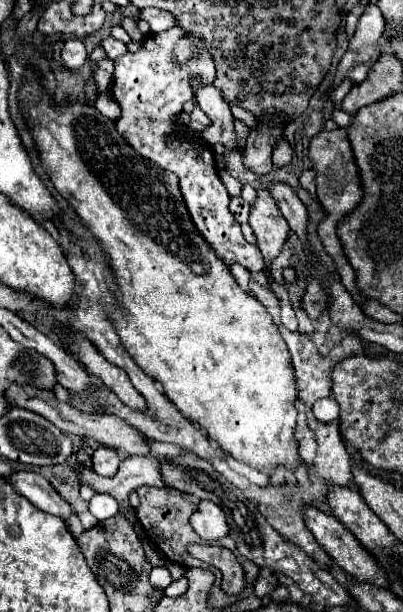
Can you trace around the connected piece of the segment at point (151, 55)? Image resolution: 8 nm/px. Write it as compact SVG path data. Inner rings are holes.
M170 28L160 34L150 34L136 54L128 52L114 60L114 82L110 88L112 98L118 102L122 116L116 122L120 136L142 156L156 162L160 168L170 170L180 180L180 192L184 196L186 210L190 212L192 224L198 228L206 244L224 260L228 268L232 264L240 264L250 274L258 274L264 270L262 254L256 246L248 244L242 236L240 222L230 212L230 194L220 182L216 160L212 146L204 140L186 136L186 128L180 124L182 104L192 100L190 78L198 74L204 82L214 78L214 60L206 52L206 44L202 38L194 38L194 48L198 52L186 64L174 64L174 46L182 40L180 28Z

